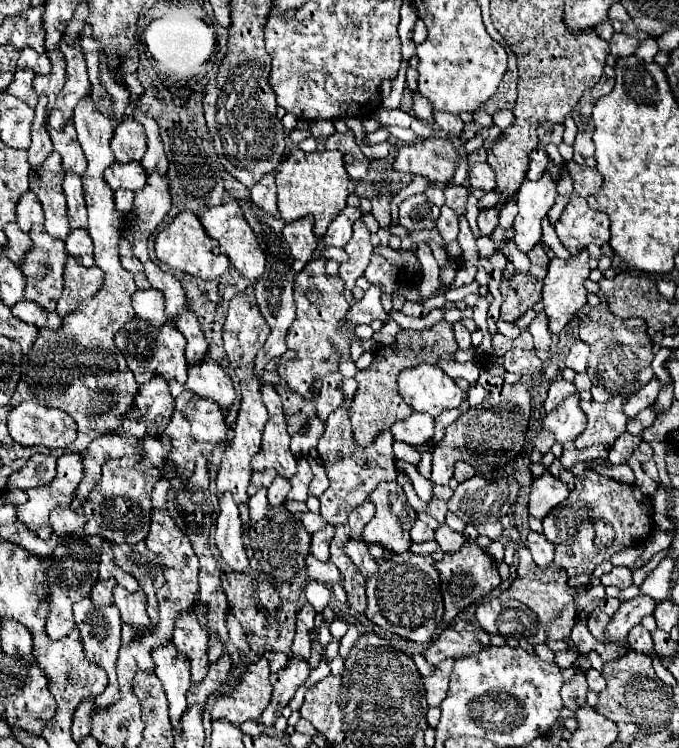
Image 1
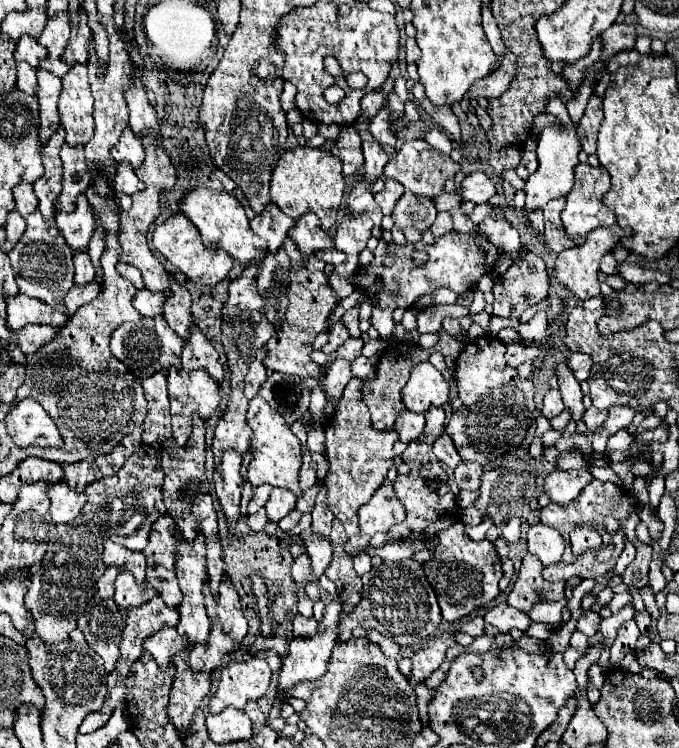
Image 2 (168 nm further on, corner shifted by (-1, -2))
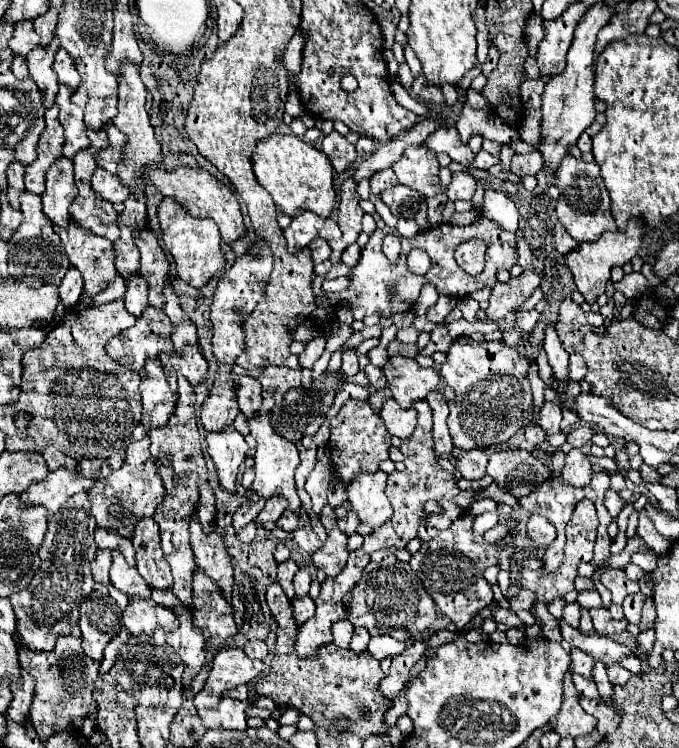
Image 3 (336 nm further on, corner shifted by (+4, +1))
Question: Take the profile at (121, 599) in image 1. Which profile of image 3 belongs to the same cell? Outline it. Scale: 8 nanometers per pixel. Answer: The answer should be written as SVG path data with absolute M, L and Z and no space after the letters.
M114 550L112 552L112 568L110 568L110 580L116 590L120 590L126 596L136 596L136 598L150 598L150 586L142 580L142 576L136 572L136 568L128 566L124 556Z

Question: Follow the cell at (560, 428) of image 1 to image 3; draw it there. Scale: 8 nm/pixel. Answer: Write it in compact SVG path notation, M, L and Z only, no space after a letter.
M554 326L546 328L544 350L548 354L548 362L554 370L556 380L562 382L562 384L568 384L570 382L570 378L568 378L568 352L562 348L562 344L558 340L558 334L554 332Z

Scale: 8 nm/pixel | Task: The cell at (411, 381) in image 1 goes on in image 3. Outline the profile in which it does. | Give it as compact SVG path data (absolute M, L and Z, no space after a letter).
M392 356L382 370L388 378L394 400L402 408L410 408L414 402L424 400L440 386L440 374L434 368L422 368L412 358Z

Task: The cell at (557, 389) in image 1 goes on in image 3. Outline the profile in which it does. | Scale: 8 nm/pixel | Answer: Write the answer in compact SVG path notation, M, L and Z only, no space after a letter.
M544 402L540 410L540 426L548 434L558 434L560 432L560 420L562 420L562 410L554 402Z

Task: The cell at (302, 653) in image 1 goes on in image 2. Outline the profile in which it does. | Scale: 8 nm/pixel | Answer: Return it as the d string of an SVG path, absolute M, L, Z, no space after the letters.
M295 615L293 619L293 635L295 637L309 637L311 633L315 633L317 629L317 621L313 617L303 617L303 615Z

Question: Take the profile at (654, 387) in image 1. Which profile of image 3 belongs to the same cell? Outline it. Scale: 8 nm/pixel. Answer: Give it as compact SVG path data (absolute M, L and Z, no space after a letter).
M584 424L584 426L578 426L578 428L570 430L570 432L568 432L568 436L566 436L566 440L568 440L572 446L580 448L580 446L584 446L584 444L594 436L594 434L596 434L596 430L594 430L592 426Z

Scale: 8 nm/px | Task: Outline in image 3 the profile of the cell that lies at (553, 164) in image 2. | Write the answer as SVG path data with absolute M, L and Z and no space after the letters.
M604 4L592 6L582 22L578 24L574 32L574 42L570 46L570 52L566 56L566 68L562 74L554 76L542 94L542 126L540 126L540 142L538 150L542 154L544 166L554 174L558 166L562 164L564 156L570 154L570 148L576 144L584 128L588 128L594 122L596 108L594 108L594 74L592 74L592 62L594 62L594 42L598 30L612 18L612 8Z

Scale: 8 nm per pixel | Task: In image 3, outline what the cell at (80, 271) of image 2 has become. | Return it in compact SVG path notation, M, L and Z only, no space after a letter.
M72 266L66 272L66 276L64 276L64 280L62 280L62 284L60 284L58 290L60 290L58 292L60 294L60 302L64 306L74 306L78 302L78 298L82 294L82 276L80 276L78 268Z

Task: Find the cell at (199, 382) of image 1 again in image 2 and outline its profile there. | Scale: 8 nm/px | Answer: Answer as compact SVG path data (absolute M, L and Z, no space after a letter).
M191 327L191 339L187 339L183 347L183 369L207 369L213 379L223 381L223 367L219 363L219 355L215 347L205 339L199 327Z

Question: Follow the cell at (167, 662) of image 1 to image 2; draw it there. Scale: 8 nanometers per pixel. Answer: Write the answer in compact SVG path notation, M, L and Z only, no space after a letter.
M163 625L157 633L147 637L143 647L155 657L155 661L161 667L167 667L173 661L173 655L185 651L189 645L189 639L183 639L173 625Z

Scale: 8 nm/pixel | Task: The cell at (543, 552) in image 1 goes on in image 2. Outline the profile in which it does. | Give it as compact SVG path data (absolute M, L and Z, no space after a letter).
M543 523L529 527L527 545L529 545L529 553L537 555L545 567L559 563L565 551L565 541L559 535L559 531Z

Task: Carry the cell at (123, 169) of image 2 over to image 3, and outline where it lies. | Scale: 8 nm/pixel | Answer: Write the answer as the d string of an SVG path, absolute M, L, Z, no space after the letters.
M98 168L92 176L92 188L110 202L124 202L130 196L130 190L122 184L118 174L110 174L104 168Z

